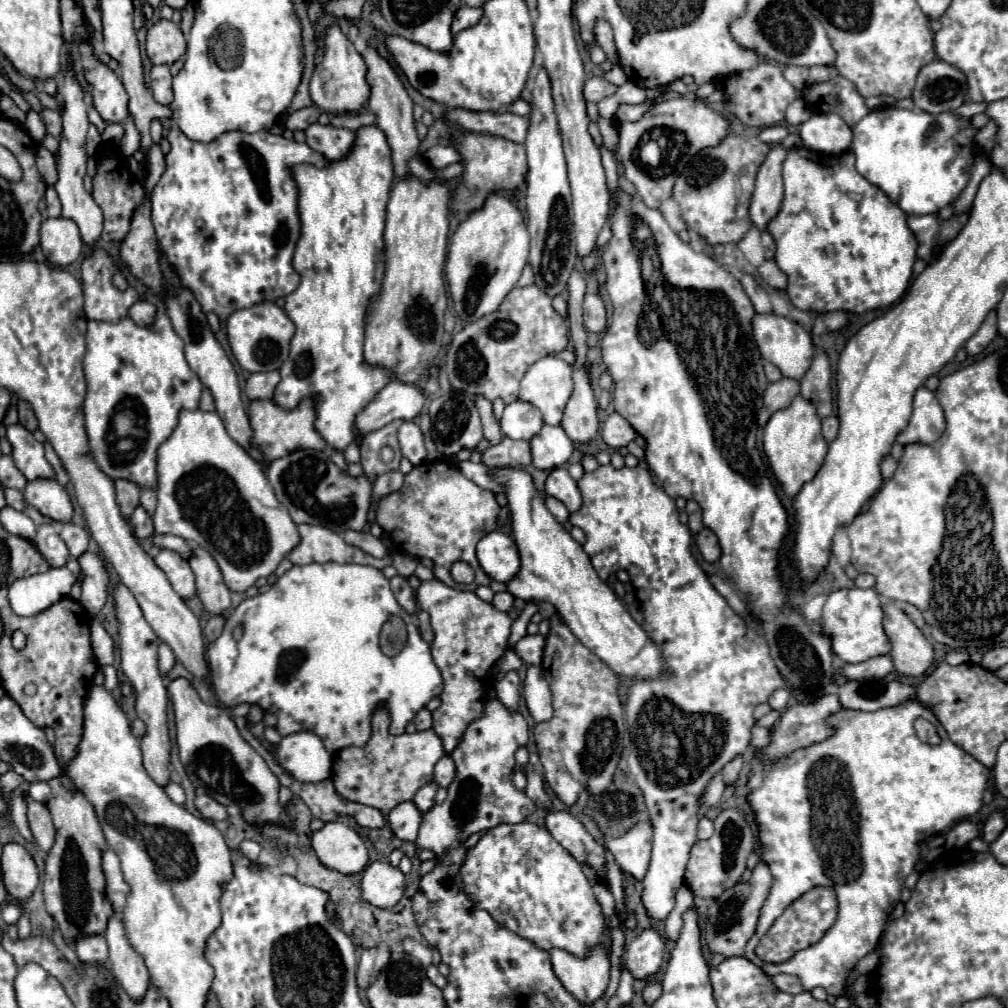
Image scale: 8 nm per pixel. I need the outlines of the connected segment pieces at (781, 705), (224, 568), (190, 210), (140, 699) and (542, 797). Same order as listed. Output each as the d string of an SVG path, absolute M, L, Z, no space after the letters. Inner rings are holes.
M776 689L776 691L770 695L768 705L770 705L772 709L776 709L776 711L784 711L786 705L788 705L788 699L790 699L788 689Z
M182 409L176 429L158 447L156 471L158 505L154 511L154 531L180 535L210 551L230 591L246 591L256 583L256 579L272 575L278 563L300 543L298 529L292 523L286 507L274 497L274 491L266 481L266 473L248 455L248 451L244 451L244 447L228 437L218 413L202 409Z
M172 127L170 133L168 133L168 141L170 141L172 149L166 155L166 171L164 171L164 175L160 177L158 185L152 191L152 223L154 223L154 229L156 229L158 243L160 243L162 251L166 253L166 257L176 267L182 285L190 287L194 297L200 301L202 309L206 313L214 311L220 317L220 321L226 321L232 315L232 311L238 311L238 309L244 309L244 307L252 307L252 305L262 303L262 301L276 301L278 297L286 297L288 293L292 293L300 285L300 275L292 267L292 255L294 255L296 243L300 239L298 185L294 181L292 167L300 165L300 163L326 167L328 159L324 155L320 155L318 151L312 151L308 147L308 143L298 143L294 139L284 139L282 135L274 135L270 131L258 131L258 133L252 133L252 135L242 133L242 131L230 131L230 133L220 135L214 143L204 145L204 143L198 143L198 141L190 141L178 127Z
M118 583L114 587L114 609L118 619L118 635L120 635L120 655L122 655L122 671L130 679L130 683L136 689L136 713L146 723L146 735L142 737L142 753L144 753L144 769L152 777L152 781L160 787L166 787L170 783L170 735L168 735L168 723L166 723L166 707L168 707L168 695L166 695L166 683L160 677L160 671L156 667L156 647L158 639L144 623L144 615L140 611L140 605L136 603L132 591Z
M526 763L526 765L520 765L520 771L526 775L526 779L528 779L528 785L526 785L526 795L532 799L532 801L536 801L540 807L544 807L544 809L548 809L550 807L550 799L548 799L548 795L546 795L546 791L544 791L544 785L542 785L542 777L540 777L540 773L534 769L534 765L530 765L530 763Z

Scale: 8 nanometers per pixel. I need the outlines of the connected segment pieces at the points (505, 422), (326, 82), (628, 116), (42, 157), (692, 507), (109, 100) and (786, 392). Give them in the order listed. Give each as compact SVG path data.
M512 401L504 409L500 425L506 437L528 441L540 433L540 427L544 425L544 421L542 421L540 411L532 403Z
M330 27L326 33L326 51L324 59L316 65L312 81L310 81L310 97L316 107L326 113L344 115L360 111L362 105L368 101L368 67L364 67L362 55L354 49L354 45L346 39L340 27Z
M646 99L644 103L638 103L638 105L620 105L618 111L616 111L616 127L624 125L624 123L634 123L638 121L644 113L650 111L650 107L654 105L656 99Z
M38 147L38 151L36 151L36 163L38 163L38 171L42 173L42 177L44 177L44 181L48 183L48 185L54 185L56 183L56 161L54 161L54 155L48 151L48 149L44 149L44 147Z
M688 501L686 503L686 513L688 513L688 527L692 533L698 533L704 525L702 525L702 509L696 501Z
M80 43L80 61L86 69L86 79L92 85L94 107L106 123L122 123L128 117L128 95L120 77L106 65L98 63L92 43Z
M782 377L780 381L770 383L768 389L766 389L766 393L764 393L764 407L760 409L758 423L764 425L774 411L788 407L790 401L792 401L798 393L800 393L800 383L798 383L796 379Z

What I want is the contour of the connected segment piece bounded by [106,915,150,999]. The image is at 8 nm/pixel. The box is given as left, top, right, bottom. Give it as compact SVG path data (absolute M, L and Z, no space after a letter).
M112 915L108 919L106 927L106 939L110 947L110 969L116 975L116 979L122 983L122 987L128 991L132 999L142 999L150 975L144 965L144 957L136 951L132 951L132 945L128 943L128 937L124 935L124 923L118 915Z

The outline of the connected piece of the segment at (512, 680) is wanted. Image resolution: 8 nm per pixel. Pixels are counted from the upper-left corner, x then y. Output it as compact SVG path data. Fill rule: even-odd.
M506 673L496 683L496 699L500 703L504 703L504 707L510 713L518 713L518 703L520 703L520 677L518 677L518 673Z

